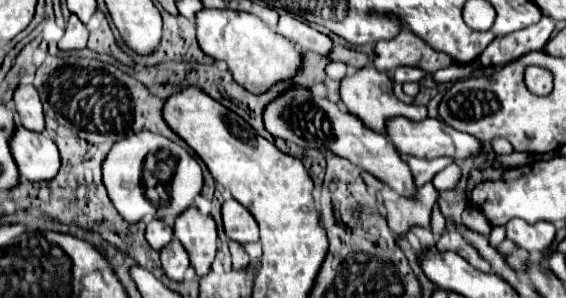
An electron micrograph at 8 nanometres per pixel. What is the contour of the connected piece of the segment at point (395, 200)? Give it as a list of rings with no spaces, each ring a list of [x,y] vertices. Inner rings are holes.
[[[431,182],[417,190],[415,198],[401,198],[387,186],[383,188],[383,200],[387,210],[387,224],[395,234],[407,234],[413,224],[429,226],[431,210],[439,200],[439,192]]]

